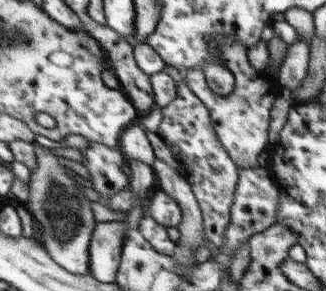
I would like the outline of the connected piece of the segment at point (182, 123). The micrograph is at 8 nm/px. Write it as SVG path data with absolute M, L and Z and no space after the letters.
M184 78L176 85L176 90L175 99L168 106L161 108L163 118L156 133L183 166L180 175L190 183L190 189L194 191L202 209L204 232L211 244L218 248L223 244L227 226L231 225L231 209L238 189L239 169L218 139L210 110L203 105L194 90L189 89Z

